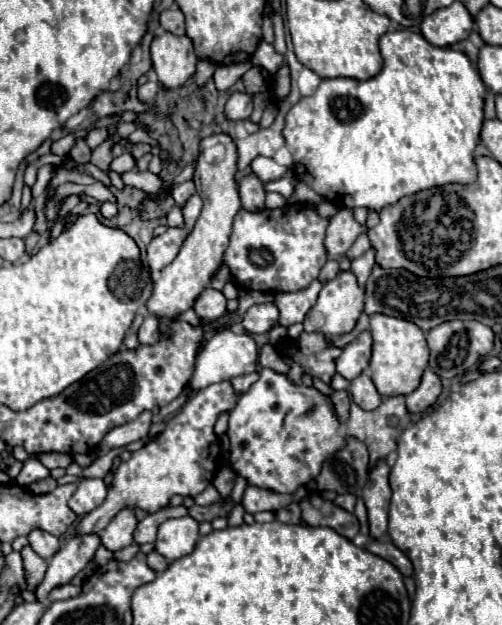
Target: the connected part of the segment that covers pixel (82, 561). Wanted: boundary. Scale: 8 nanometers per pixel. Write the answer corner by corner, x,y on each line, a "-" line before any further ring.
94,533
74,535
64,539
60,551
50,559
42,583
38,585
38,601
48,601
48,593
54,587
70,583
70,579
76,573
80,573
90,559
94,559
98,547
100,547
100,537

